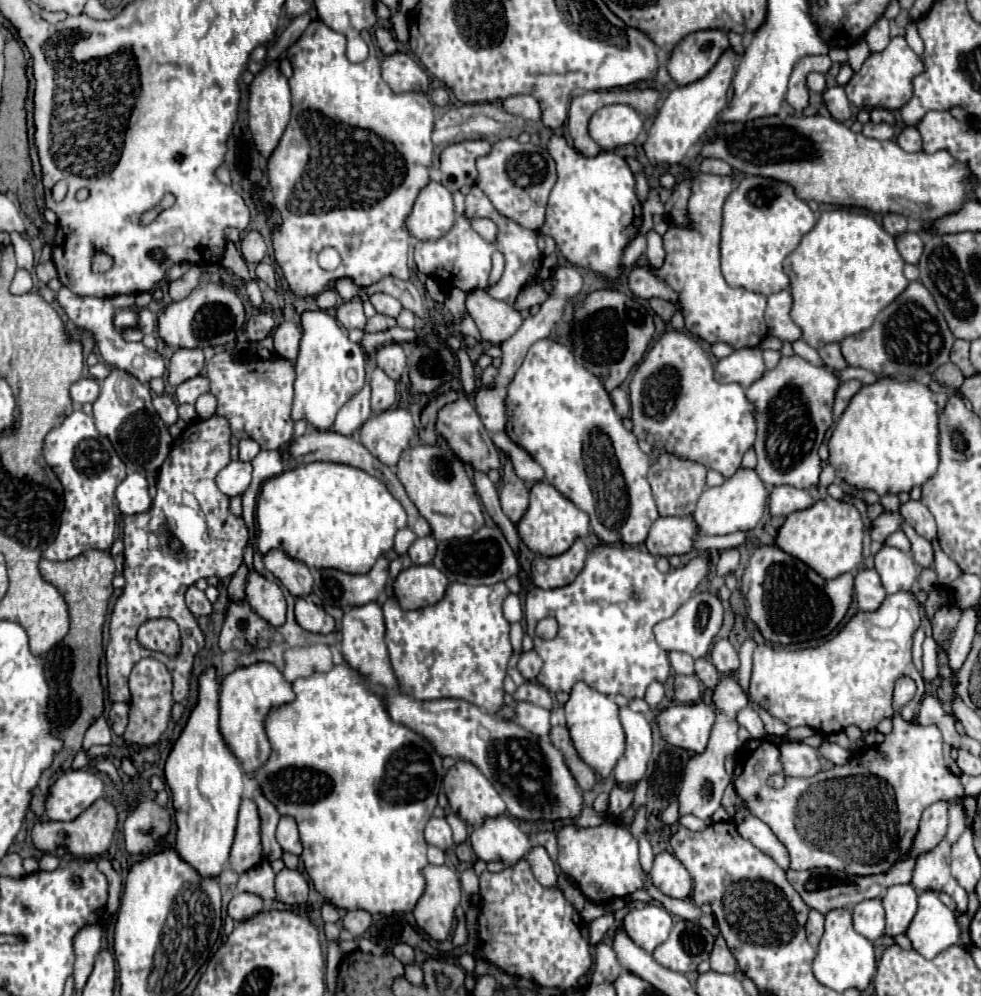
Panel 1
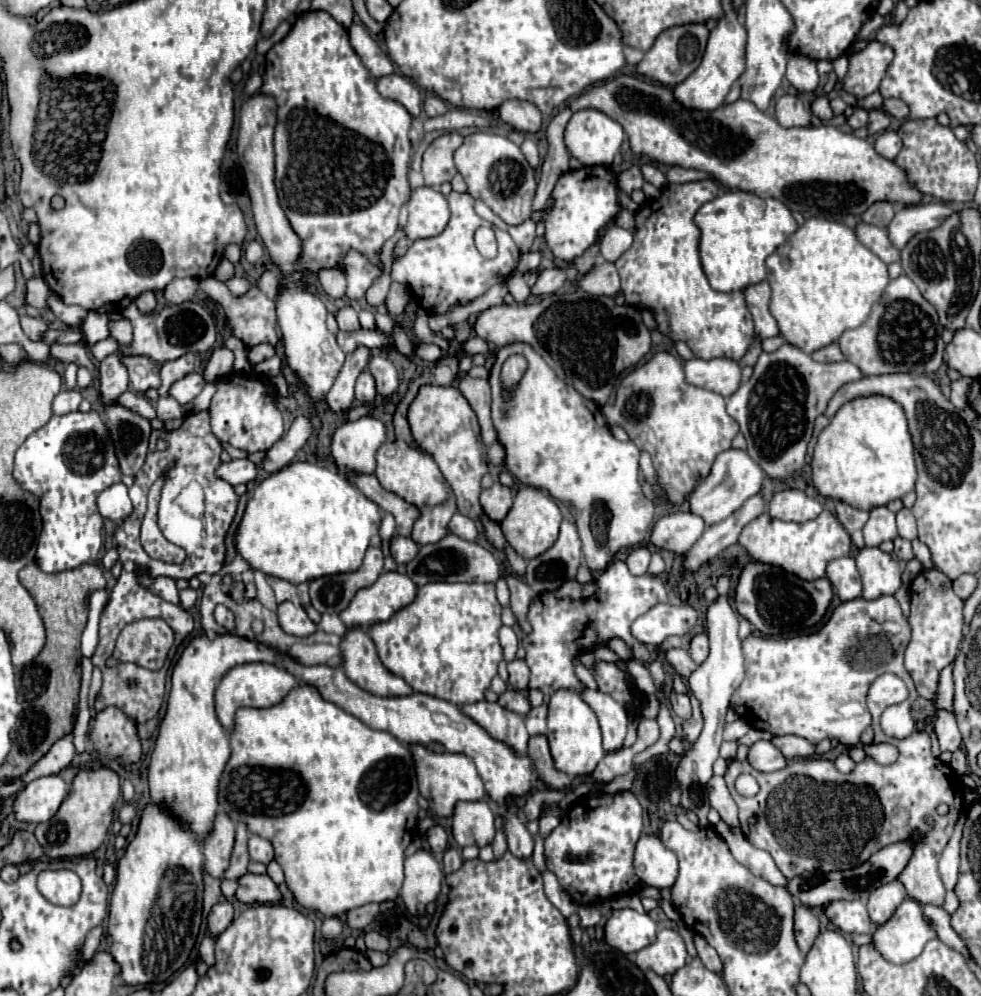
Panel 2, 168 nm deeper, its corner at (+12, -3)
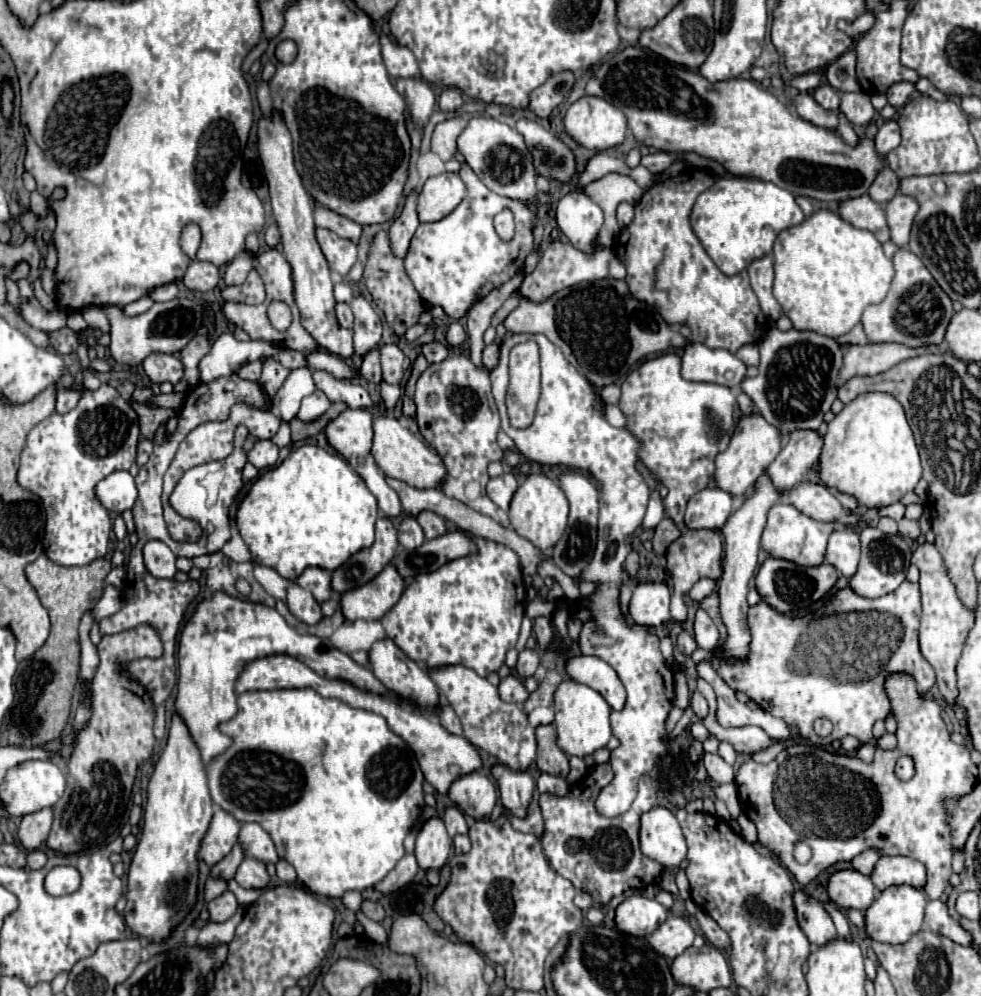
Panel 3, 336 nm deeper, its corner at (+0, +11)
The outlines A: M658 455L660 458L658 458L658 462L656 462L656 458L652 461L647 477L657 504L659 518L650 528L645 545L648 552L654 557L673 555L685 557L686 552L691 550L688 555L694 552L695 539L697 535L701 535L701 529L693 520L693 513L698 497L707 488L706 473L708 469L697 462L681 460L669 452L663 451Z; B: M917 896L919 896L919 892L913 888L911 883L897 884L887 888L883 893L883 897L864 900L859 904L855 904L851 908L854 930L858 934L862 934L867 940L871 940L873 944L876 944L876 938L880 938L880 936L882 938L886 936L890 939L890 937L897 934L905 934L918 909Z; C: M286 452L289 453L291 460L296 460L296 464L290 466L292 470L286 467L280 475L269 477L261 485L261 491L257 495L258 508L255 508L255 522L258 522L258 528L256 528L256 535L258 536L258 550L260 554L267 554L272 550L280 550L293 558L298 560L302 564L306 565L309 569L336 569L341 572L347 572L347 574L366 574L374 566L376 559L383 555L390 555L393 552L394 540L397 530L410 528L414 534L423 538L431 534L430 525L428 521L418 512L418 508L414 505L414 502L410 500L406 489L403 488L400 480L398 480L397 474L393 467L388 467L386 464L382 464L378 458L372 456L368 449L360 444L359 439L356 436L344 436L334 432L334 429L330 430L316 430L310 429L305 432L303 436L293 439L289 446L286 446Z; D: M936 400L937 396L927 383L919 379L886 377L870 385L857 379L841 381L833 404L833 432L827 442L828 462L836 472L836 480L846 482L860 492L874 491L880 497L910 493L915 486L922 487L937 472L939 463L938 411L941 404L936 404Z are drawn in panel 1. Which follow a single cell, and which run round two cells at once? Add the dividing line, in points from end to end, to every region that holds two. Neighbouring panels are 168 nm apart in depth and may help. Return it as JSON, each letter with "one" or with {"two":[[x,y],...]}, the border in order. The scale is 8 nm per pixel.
{"A":{"two":[[659,517],[665,515],[692,517]]},"B":{"two":[[881,897],[881,905],[884,910],[885,935]]},"C":{"two":[[296,464],[333,461],[369,473],[403,507],[407,526]]},"D":{"two":[[865,385],[849,400],[834,422]]}}

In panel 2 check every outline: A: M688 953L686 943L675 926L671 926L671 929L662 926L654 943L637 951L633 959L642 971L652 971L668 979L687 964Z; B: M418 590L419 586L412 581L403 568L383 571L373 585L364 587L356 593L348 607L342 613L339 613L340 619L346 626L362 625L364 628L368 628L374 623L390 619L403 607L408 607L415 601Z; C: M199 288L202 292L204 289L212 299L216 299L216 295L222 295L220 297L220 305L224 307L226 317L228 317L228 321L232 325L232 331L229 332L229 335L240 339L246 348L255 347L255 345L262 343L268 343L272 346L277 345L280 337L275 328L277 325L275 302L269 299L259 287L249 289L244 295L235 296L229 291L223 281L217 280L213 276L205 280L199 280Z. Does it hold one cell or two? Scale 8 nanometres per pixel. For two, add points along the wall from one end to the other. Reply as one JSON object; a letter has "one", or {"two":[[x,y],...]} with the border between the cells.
{"A":"one","B":"one","C":"one"}

